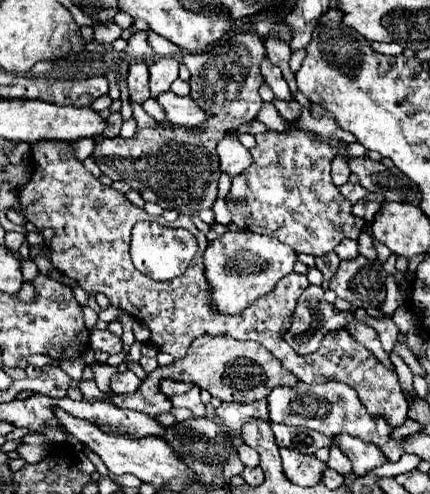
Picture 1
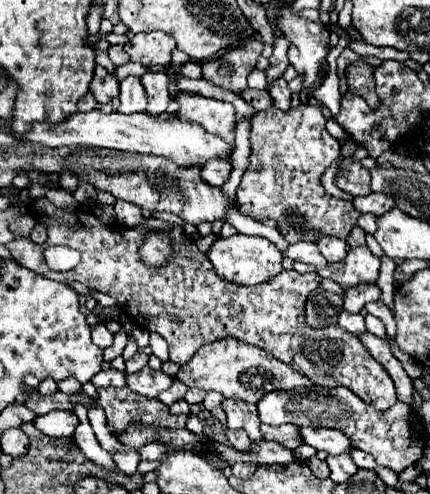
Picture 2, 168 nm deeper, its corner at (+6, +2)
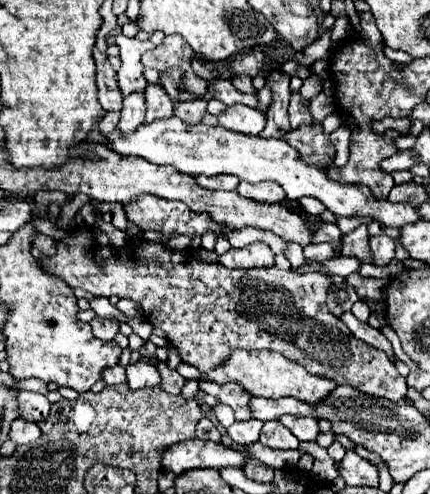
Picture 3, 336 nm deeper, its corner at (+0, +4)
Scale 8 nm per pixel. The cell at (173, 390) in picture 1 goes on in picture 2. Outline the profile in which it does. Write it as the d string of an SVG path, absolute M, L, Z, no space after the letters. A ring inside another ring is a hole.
M143 367L137 373L125 373L127 387L145 397L157 397L161 391L169 389L173 379L163 371L153 371L151 367Z

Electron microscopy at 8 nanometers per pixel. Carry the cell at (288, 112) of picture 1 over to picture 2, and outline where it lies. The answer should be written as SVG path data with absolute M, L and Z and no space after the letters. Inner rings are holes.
M243 89L241 91L241 97L255 109L255 111L261 111L261 109L267 109L273 105L269 93L265 91L255 91L255 89Z

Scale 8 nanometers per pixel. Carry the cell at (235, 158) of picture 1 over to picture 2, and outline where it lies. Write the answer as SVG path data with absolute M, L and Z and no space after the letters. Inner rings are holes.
M209 161L209 163L205 163L203 169L201 169L201 179L203 179L207 185L223 187L223 183L229 179L229 173L231 173L229 161Z

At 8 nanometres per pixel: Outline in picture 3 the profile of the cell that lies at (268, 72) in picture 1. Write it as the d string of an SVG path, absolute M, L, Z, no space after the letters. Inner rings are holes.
M293 93L293 95L291 95L289 119L291 119L291 127L315 123L315 119L311 117L311 113L309 113L309 109L307 109L307 103L305 103L305 99L301 97L301 93Z

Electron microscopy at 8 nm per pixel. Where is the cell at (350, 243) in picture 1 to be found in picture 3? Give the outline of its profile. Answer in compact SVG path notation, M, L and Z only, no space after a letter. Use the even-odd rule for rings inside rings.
M319 243L319 245L307 245L303 249L303 255L305 259L311 263L311 261L317 261L317 263L323 263L327 259L331 259L333 255L337 253L337 249L331 245L331 243Z

